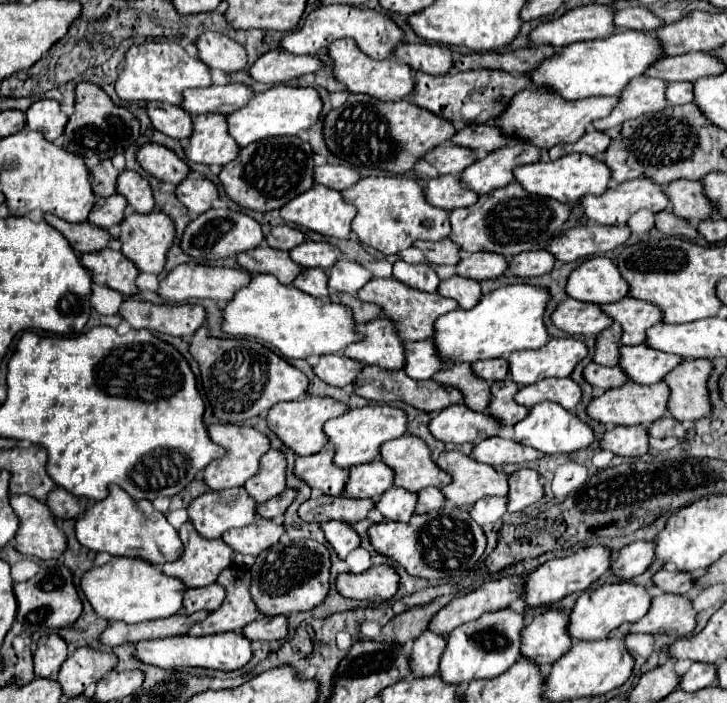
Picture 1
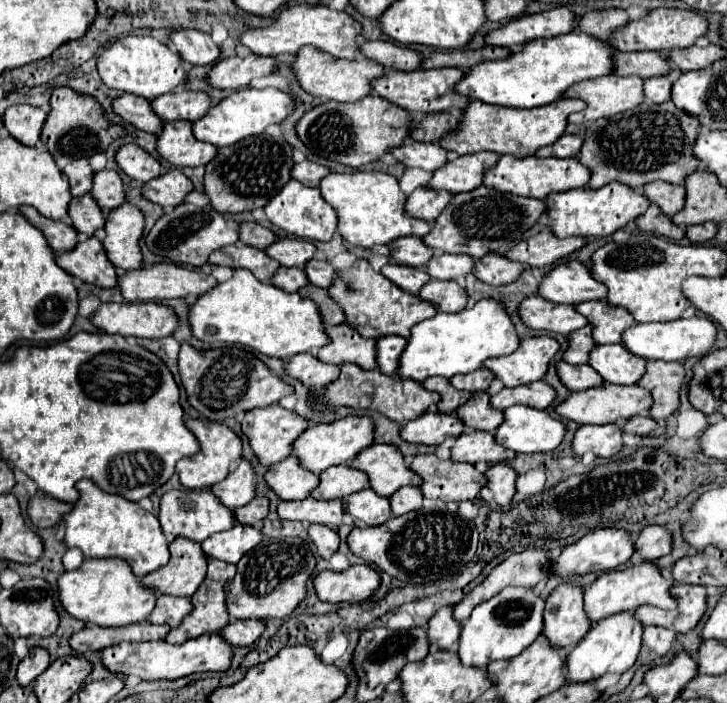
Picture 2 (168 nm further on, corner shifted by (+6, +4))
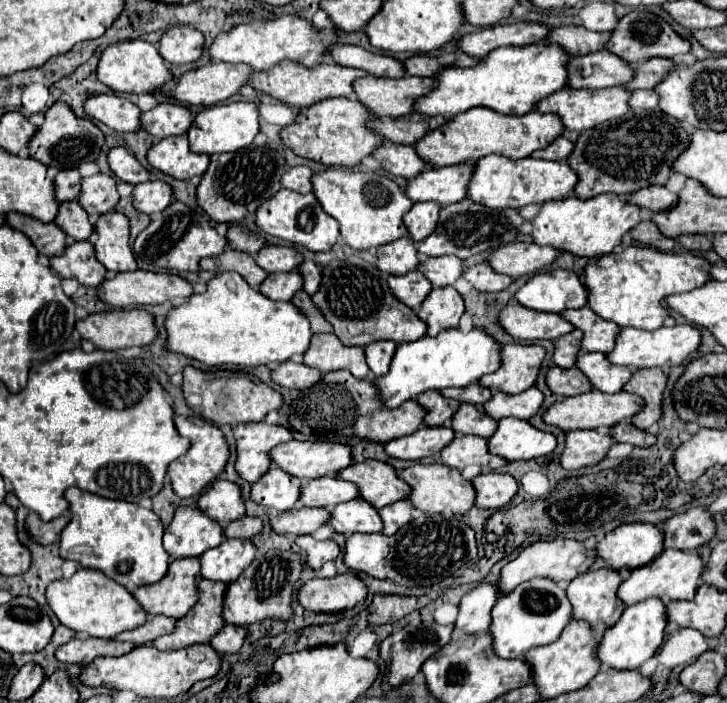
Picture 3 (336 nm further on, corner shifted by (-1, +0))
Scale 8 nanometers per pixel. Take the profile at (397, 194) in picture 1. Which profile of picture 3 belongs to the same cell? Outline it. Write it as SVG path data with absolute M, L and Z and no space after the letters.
M328 169L316 173L312 183L322 209L340 223L340 235L352 249L376 249L408 235L402 217L410 211L412 201L386 175L360 173L352 169Z

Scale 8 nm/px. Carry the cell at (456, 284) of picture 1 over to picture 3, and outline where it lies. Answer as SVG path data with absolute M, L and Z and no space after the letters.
M454 287L432 289L424 299L418 317L428 323L428 335L436 335L444 329L458 327L458 321L464 313L464 301Z

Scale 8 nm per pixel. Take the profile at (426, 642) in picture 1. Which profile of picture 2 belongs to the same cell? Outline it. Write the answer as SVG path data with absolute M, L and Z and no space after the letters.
M445 605L441 607L429 621L429 643L435 649L455 649L459 643L459 633L461 633L461 621L453 617L453 607L455 605Z

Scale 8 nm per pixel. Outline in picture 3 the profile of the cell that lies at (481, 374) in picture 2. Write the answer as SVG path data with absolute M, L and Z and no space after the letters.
M478 383L466 385L462 389L442 389L440 393L444 397L448 397L448 399L456 399L460 403L474 403L474 405L484 405L492 397L490 389L486 389L486 387L478 385Z

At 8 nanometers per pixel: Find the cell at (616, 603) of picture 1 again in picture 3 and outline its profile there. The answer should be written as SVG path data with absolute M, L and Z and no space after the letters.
M668 549L662 555L658 555L654 561L650 561L648 565L632 571L630 577L620 583L618 599L624 605L636 605L636 603L650 599L650 597L656 597L662 601L688 601L694 597L694 591L700 585L702 567L704 567L704 561L698 557L698 553Z

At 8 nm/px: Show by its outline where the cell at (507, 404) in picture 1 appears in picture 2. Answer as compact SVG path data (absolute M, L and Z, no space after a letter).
M475 393L467 403L463 403L455 411L455 415L463 421L465 427L489 433L493 433L499 427L499 423L503 423L501 411L489 405L489 393Z

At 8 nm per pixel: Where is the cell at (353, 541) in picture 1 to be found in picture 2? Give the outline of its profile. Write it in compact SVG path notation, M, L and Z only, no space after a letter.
M309 525L307 533L309 533L311 541L315 543L317 553L323 559L329 559L337 551L337 547L339 547L339 535L333 529L329 529L325 525Z

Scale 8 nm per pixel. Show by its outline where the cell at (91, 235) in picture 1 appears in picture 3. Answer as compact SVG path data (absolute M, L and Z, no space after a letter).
M20 213L8 215L8 225L12 229L22 231L32 239L32 243L38 247L38 251L46 257L62 255L66 251L66 233L58 229L58 225L42 225L42 221L34 221L32 217L22 217Z

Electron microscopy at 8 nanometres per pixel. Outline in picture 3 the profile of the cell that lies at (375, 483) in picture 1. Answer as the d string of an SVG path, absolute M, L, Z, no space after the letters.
M320 477L310 481L308 487L304 483L300 503L306 507L334 509L334 505L356 499L356 497L358 497L358 487L350 485L350 481L342 481L338 477Z

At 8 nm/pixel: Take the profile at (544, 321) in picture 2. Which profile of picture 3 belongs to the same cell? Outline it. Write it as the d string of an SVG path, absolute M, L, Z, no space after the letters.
M510 303L500 313L502 327L516 339L558 339L570 333L574 327L566 323L562 315L532 311L524 305Z

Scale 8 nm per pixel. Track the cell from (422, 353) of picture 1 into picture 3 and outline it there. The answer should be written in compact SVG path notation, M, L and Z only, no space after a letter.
M376 341L376 343L370 343L364 347L366 361L370 365L370 371L376 377L382 377L388 373L388 367L396 353L396 347L398 347L396 341Z

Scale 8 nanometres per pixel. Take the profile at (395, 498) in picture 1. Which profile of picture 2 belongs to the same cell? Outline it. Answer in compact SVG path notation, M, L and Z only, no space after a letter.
M361 489L347 499L343 499L345 513L365 525L383 525L391 519L391 505L387 497L371 493L371 489Z

